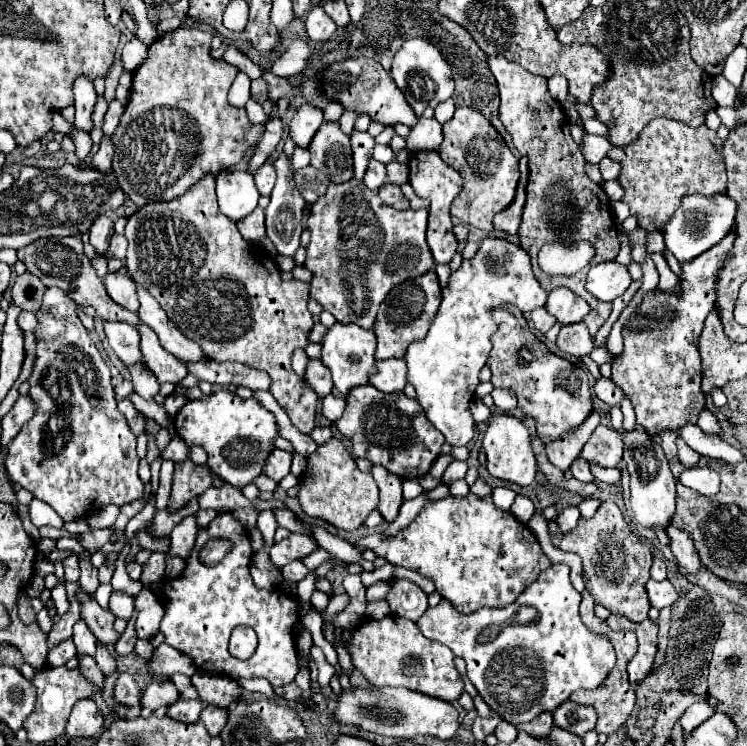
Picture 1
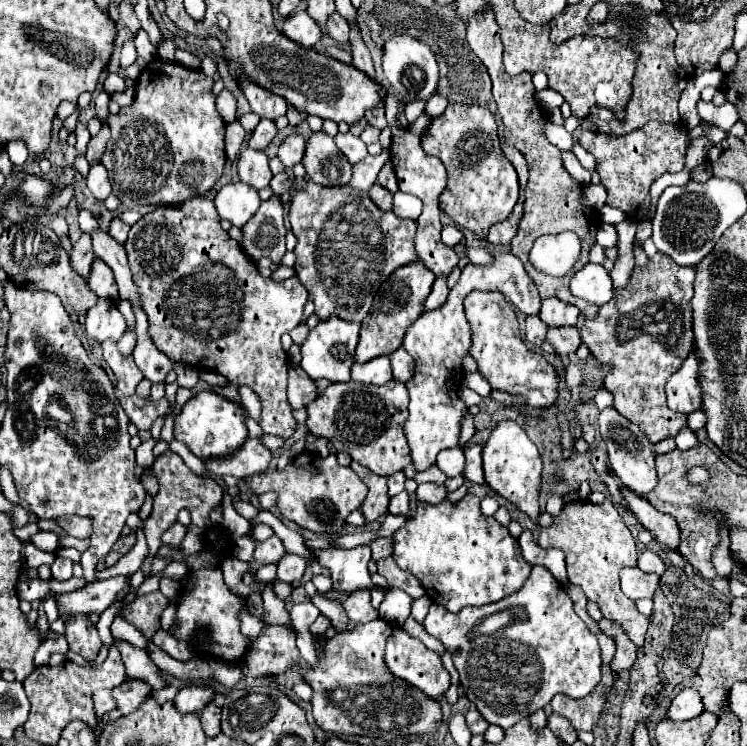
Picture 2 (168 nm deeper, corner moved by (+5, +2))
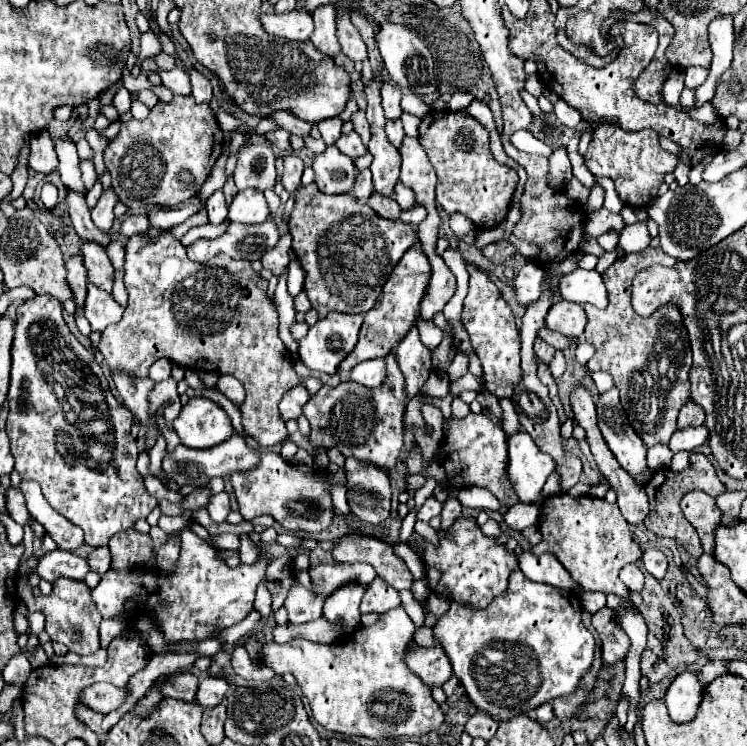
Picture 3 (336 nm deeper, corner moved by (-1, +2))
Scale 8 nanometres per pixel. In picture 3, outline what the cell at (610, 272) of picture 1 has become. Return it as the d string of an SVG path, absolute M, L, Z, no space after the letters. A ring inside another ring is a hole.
M574 269L572 273L558 279L558 295L574 303L590 303L598 309L606 309L608 295L602 281L602 275L596 271Z

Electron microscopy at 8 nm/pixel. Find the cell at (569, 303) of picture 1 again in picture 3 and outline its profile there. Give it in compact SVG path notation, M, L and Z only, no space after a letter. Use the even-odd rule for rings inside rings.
M556 301L546 317L546 327L574 339L578 339L584 333L584 325L586 325L586 313L578 303Z

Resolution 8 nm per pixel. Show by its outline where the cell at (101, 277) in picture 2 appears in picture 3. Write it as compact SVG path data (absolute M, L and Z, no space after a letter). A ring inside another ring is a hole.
M82 241L80 255L82 255L84 267L88 271L88 281L106 289L106 291L112 291L114 267L112 267L104 247L98 243L92 243L92 241Z

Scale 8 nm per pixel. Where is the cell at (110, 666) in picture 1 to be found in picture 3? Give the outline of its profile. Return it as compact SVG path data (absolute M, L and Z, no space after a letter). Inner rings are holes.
M60 577L54 583L54 589L48 597L32 597L32 589L26 581L20 583L18 593L24 599L28 611L40 611L46 617L46 633L50 635L52 641L64 643L70 651L78 653L78 655L92 655L100 649L100 639L98 639L98 625L102 621L102 615L98 613L92 595L90 595L90 587L84 581L74 581L74 579L66 579Z

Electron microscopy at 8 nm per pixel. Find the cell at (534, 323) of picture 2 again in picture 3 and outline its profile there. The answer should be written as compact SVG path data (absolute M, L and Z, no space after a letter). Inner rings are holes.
M534 341L534 353L536 353L536 357L538 357L538 361L542 361L542 363L550 363L552 361L552 357L554 357L554 353L556 353L556 349L550 349L550 345L546 345L544 341Z

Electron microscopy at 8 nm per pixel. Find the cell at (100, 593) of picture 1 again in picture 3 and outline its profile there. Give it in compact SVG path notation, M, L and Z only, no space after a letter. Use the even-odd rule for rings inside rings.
M36 295L18 307L8 409L6 433L16 461L14 469L22 479L34 479L40 483L50 507L84 531L86 545L108 545L112 535L130 529L140 517L146 519L156 507L156 499L146 491L142 475L136 471L138 449L130 435L132 413L110 393L100 365L70 333L62 317L62 303L56 297Z

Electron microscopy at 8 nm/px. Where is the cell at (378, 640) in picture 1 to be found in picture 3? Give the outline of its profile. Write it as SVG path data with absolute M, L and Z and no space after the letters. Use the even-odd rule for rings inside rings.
M434 645L434 647L420 647L414 649L410 653L404 653L404 659L408 663L408 667L428 685L444 685L444 681L448 681L448 677L452 675L452 665L448 661L448 655L444 653L442 645Z

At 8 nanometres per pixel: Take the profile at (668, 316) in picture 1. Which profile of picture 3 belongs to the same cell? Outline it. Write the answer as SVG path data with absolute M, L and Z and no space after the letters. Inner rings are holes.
M648 247L640 253L630 253L618 257L602 275L608 289L608 307L584 307L588 315L584 337L596 347L596 355L588 361L590 371L608 371L614 377L614 385L620 389L622 407L628 413L632 429L640 435L646 447L668 443L676 431L676 417L682 405L690 401L690 383L688 373L692 367L690 339L686 327L682 325L682 315L674 305L664 305L652 317L638 317L630 309L630 281L636 271L650 267L652 263L662 263L674 267L676 259L666 255L662 249ZM656 255L656 257L648 257Z

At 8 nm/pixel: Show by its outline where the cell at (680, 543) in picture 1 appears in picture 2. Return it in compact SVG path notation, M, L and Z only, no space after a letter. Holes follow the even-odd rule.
M624 487L620 489L624 499L628 501L630 511L636 515L636 519L654 535L654 539L668 551L678 551L680 547L680 529L676 519L656 511L652 505L648 505L646 499L634 497L632 491L626 491Z

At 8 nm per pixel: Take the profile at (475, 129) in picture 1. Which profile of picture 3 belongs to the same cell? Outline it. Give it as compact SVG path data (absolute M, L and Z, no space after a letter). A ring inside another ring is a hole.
M430 111L420 123L420 145L438 173L436 203L442 205L448 215L462 213L480 231L494 229L506 219L518 175L514 169L500 165L492 157L486 127L464 111Z

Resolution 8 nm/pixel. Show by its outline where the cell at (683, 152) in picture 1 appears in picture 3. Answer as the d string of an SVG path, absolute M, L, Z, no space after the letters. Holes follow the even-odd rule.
M600 125L594 131L594 139L584 155L584 163L594 177L610 177L616 185L618 197L628 207L648 207L656 197L666 171L674 171L678 165L676 155L664 151L658 143L658 133L650 129L624 131L618 125Z

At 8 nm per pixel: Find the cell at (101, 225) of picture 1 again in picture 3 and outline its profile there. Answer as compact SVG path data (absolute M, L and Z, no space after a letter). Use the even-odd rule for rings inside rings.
M74 255L66 261L66 283L74 295L74 303L76 309L80 311L86 299L86 285L88 285L88 277L86 277L86 269L82 265L82 257Z

